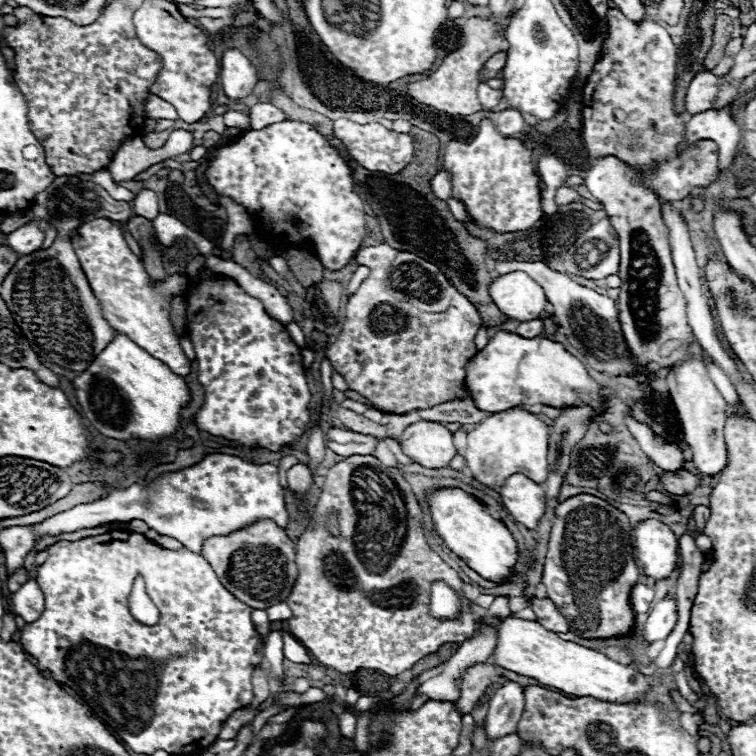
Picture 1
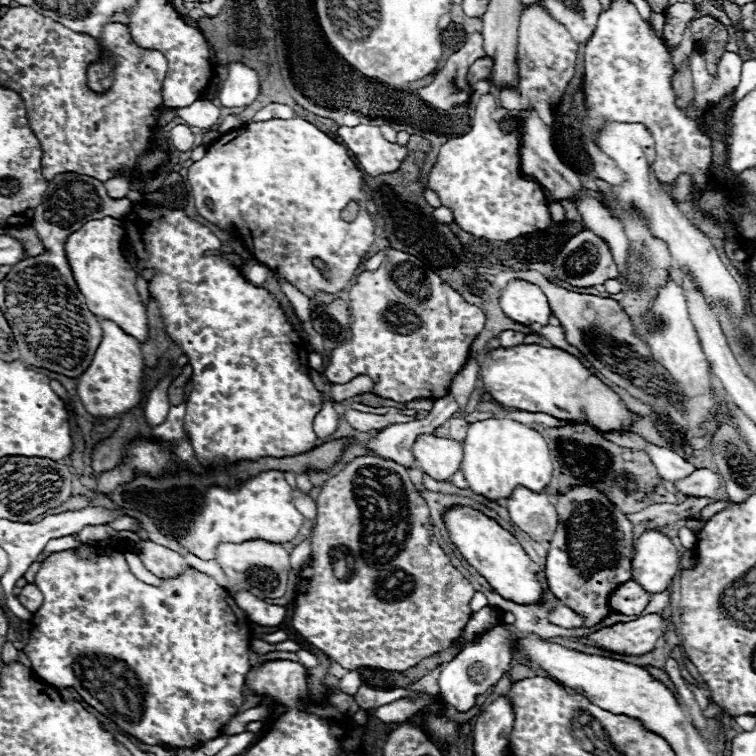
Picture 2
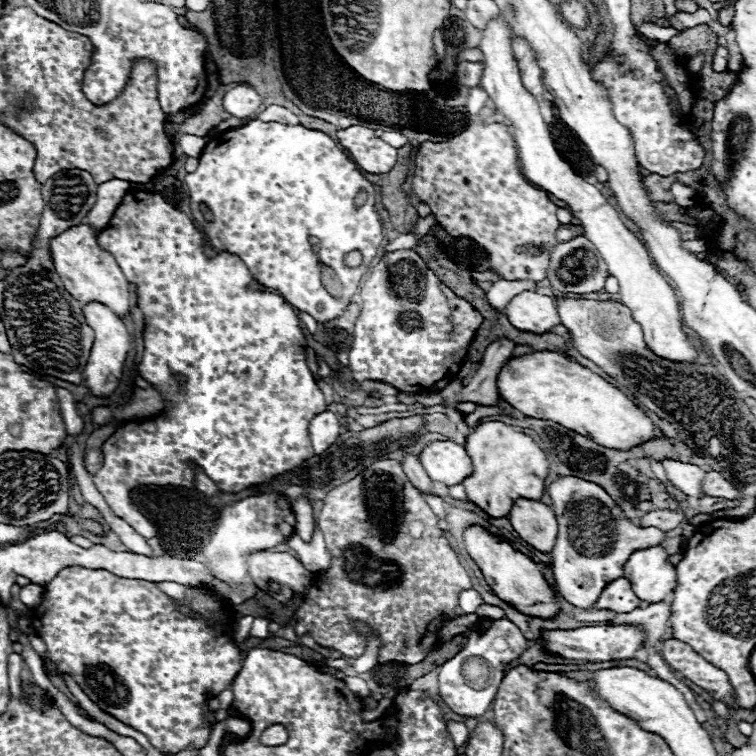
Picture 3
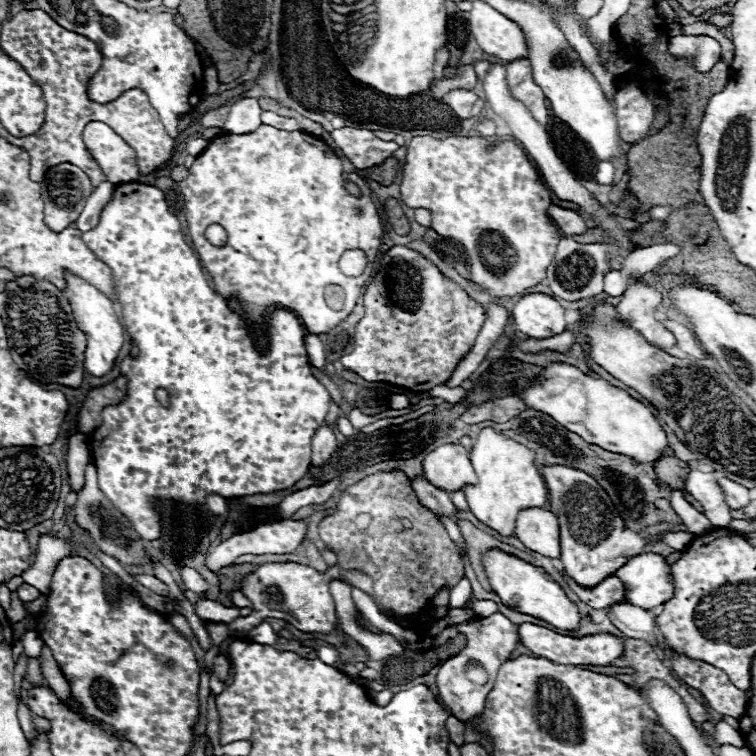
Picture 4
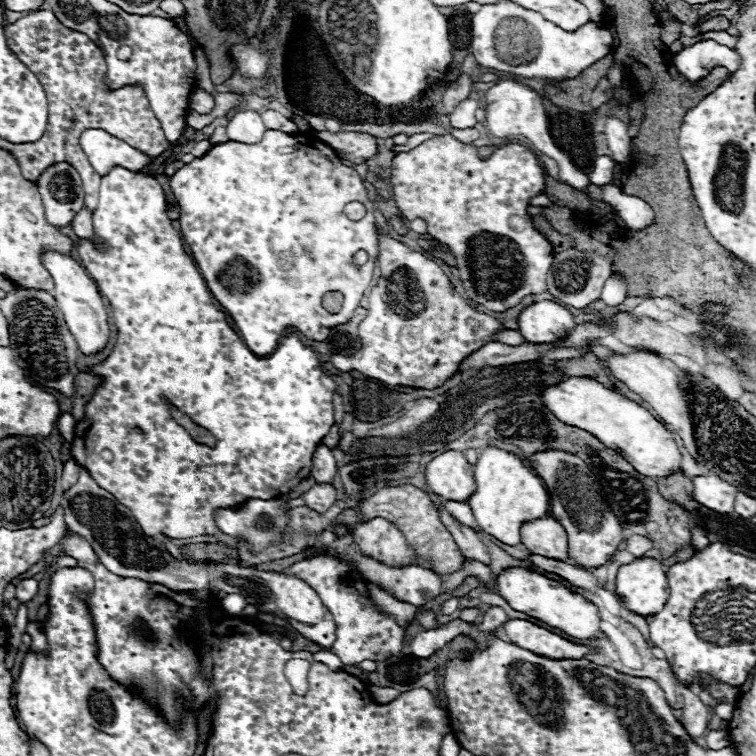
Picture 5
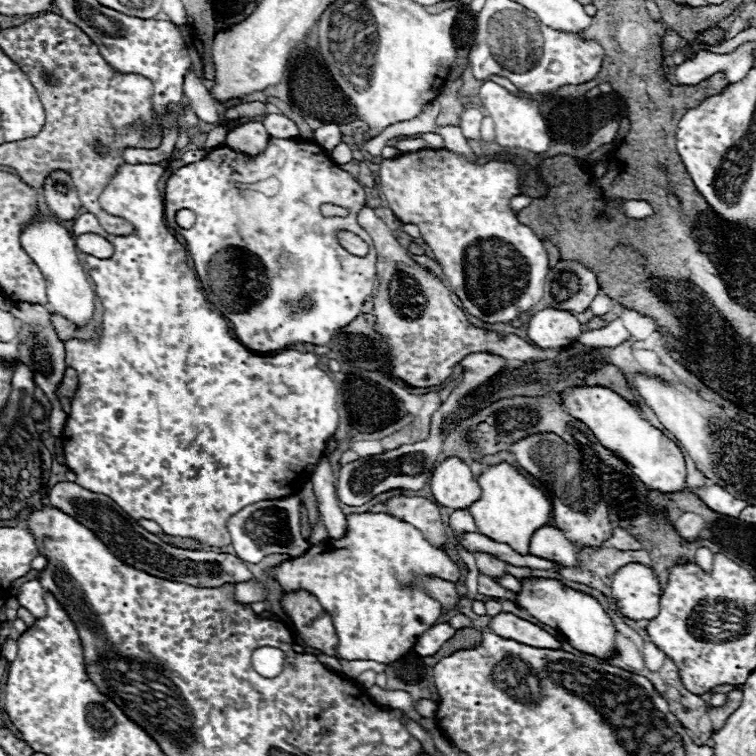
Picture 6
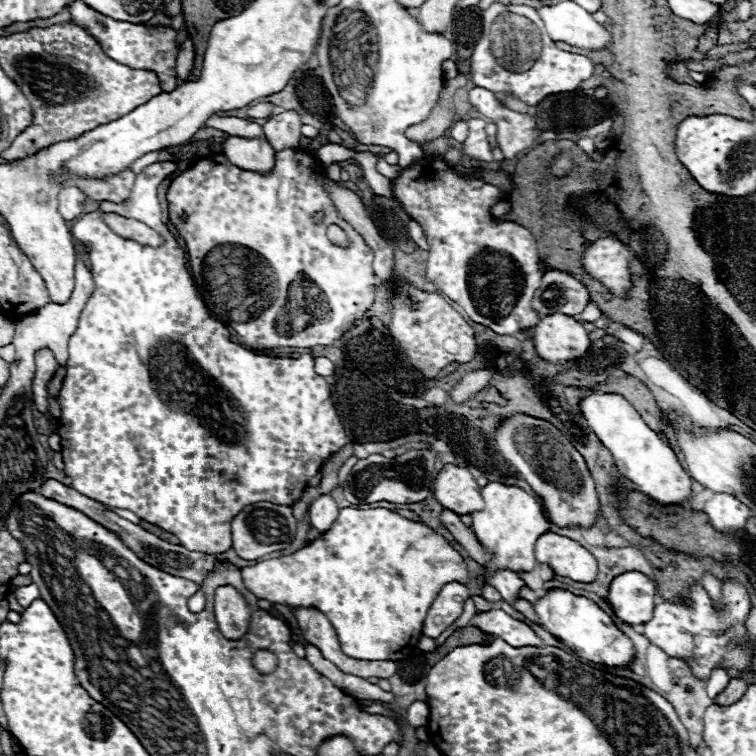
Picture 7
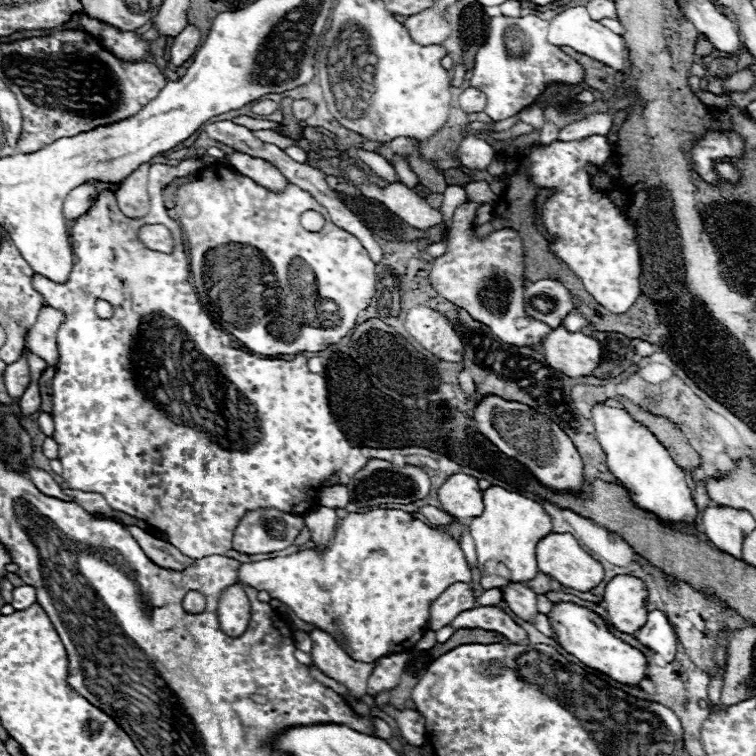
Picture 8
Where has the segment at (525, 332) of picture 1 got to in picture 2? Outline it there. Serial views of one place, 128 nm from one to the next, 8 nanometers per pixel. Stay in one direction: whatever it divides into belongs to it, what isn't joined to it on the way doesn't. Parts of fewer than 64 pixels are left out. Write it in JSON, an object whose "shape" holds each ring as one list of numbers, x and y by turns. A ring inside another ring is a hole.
{"shape":[[506,330,500,334,500,346,518,346,524,342,524,338,526,338,526,334,522,334,522,332]]}

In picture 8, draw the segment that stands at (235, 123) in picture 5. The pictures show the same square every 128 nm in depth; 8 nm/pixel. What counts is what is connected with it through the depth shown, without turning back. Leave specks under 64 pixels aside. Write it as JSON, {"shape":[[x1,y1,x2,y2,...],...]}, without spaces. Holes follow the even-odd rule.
{"shape":[[234,150,228,156,228,160,240,174,252,178,256,184,260,184,260,186,264,186,268,190,282,192,284,186,286,186,286,178,280,174,280,170,276,166,272,166,270,162,262,160,262,158,254,158,250,154]]}

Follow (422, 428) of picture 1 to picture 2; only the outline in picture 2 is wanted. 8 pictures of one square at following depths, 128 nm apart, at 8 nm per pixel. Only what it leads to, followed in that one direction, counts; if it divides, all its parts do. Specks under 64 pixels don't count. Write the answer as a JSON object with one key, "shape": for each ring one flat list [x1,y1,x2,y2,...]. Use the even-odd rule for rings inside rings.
{"shape":[[420,434,420,438,416,438,412,444,412,456,420,470,430,478,450,480,452,474,460,468,462,446,460,442,444,436]]}

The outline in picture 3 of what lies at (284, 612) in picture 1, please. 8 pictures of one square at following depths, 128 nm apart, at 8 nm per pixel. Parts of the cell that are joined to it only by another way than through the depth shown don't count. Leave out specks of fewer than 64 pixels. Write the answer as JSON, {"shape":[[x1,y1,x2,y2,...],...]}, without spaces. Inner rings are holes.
{"shape":[[266,492,248,496,238,502,220,508,218,526,210,536,210,542,202,548,202,556,212,574,232,586,240,586,246,580,244,554,250,550,266,550,286,542,296,530,296,514,292,504,282,492],[258,616,258,618,254,618,250,636,256,636,256,638,268,638,268,636,270,636,268,626,270,626,270,620,268,620,266,616]]}

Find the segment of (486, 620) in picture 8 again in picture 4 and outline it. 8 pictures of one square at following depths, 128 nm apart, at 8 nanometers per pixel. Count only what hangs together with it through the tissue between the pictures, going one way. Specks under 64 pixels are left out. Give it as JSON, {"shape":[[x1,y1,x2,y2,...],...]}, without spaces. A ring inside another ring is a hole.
{"shape":[[520,624,518,626,522,644,532,650,536,656,546,658,554,664,594,664,594,666,610,666,614,664,622,654,624,654,624,640,608,634,608,632,598,632,598,634,588,634,582,638,572,638,572,636,562,636,556,634,548,628,536,626,536,624]]}

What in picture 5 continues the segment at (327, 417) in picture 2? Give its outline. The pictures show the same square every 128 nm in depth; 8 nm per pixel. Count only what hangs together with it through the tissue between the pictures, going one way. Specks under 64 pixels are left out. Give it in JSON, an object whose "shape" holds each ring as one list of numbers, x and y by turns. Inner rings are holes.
{"shape":[[320,442,312,458,312,476,316,482,332,482,336,474,338,474,338,468,336,468,334,454,324,442]]}

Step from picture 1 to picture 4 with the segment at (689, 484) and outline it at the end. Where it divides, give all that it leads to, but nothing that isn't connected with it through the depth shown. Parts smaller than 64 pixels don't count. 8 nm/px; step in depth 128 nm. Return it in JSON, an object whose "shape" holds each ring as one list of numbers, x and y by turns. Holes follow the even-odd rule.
{"shape":[[720,478,718,482,720,482,720,488,724,490,724,500,728,502,730,508,740,510,740,508,744,508,750,502,748,488,744,488,744,486,728,480,728,478]]}

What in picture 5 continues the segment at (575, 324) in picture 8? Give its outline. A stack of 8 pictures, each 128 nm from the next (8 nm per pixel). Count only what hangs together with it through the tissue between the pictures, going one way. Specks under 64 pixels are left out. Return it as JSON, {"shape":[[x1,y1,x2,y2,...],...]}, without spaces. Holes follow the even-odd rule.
{"shape":[[612,274,612,276,608,278,608,282,604,284,604,290,602,290,602,294,600,294,600,300,602,300,606,306,610,306,610,308,622,304,624,298,626,298,626,286,628,286,628,282,626,282,622,276]]}

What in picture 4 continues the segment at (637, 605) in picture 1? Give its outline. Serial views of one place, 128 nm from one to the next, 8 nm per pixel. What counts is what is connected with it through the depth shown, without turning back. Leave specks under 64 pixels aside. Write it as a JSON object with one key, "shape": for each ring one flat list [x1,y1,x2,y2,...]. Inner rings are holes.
{"shape":[[564,576,564,578,568,582,568,586,580,596,580,600,586,602,588,606,592,606,592,608,608,608,612,604,624,604,626,602,624,584,616,576,608,576,604,582,600,582,592,590,584,590,584,588,576,586,568,576]]}

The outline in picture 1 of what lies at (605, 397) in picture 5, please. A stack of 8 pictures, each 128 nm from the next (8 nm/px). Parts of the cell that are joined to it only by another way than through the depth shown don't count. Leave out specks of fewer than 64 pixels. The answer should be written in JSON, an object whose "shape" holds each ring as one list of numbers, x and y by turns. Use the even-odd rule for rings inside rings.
{"shape":[[498,330,490,342,468,360,464,380,476,408,484,412,502,412,520,404,546,404,554,408,590,404,592,408,600,408,602,388,588,376,582,362,560,342,542,336,520,338,514,332]]}

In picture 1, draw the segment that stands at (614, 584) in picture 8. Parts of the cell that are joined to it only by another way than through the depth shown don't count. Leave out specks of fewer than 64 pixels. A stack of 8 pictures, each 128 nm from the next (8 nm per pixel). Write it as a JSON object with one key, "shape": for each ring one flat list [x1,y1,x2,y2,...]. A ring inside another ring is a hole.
{"shape":[[642,520,634,524,636,564,654,580,668,578,678,564,678,536,660,520]]}

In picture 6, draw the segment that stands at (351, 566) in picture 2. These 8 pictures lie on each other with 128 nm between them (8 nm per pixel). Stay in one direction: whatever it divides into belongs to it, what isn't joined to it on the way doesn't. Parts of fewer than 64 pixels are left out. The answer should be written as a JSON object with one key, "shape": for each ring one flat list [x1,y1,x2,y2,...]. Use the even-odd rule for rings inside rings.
{"shape":[[400,494,400,496,386,500,384,506,388,514,400,518,402,522,416,526,432,546,446,550,448,538,446,538,446,530,444,530,436,502,422,498,422,496],[478,574,478,592,484,596,496,596,496,598,504,598,504,600,512,600,516,598,516,594,512,590,506,590,502,586,498,586,492,578,488,578,486,574]]}

